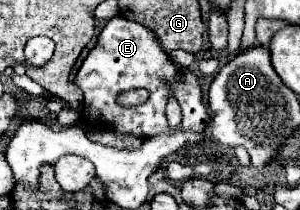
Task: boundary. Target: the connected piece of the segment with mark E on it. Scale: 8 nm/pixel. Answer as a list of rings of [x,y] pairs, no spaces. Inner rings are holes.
[[[115,16],[107,22],[97,38],[97,46],[87,54],[73,82],[85,94],[81,110],[81,124],[85,130],[115,130],[139,138],[153,138],[161,132],[175,134],[175,128],[169,128],[165,118],[165,104],[169,100],[169,88],[165,82],[171,84],[171,92],[177,96],[183,110],[183,120],[179,126],[181,132],[201,132],[209,122],[197,76],[189,68],[181,68],[169,60],[169,54],[161,48],[161,40],[153,30],[141,26],[139,22],[125,20],[123,16]],[[131,88],[147,88],[151,96],[143,106],[121,108],[115,98],[119,92]]]

